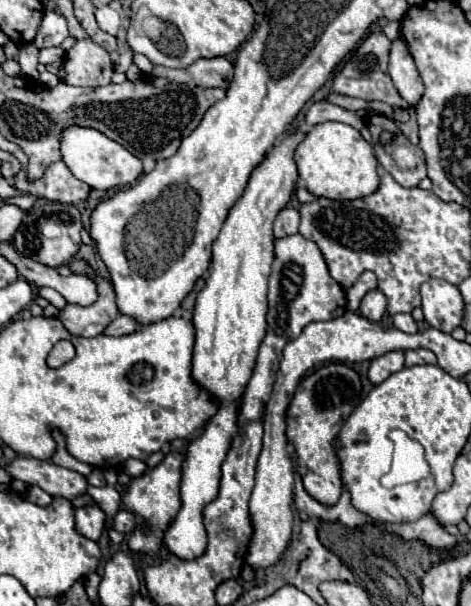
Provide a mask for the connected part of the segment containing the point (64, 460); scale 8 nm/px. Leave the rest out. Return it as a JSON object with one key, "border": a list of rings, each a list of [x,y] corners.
{"border":[[[54,430],[52,436],[54,440],[58,442],[58,446],[56,446],[56,452],[52,454],[50,460],[52,460],[54,464],[58,464],[58,466],[64,466],[64,468],[70,468],[70,470],[76,470],[76,472],[88,476],[88,474],[92,472],[92,466],[90,466],[90,464],[84,464],[84,462],[80,462],[80,460],[76,460],[74,456],[68,454],[66,444],[64,444],[64,438],[62,438],[62,434],[59,431]]]}

